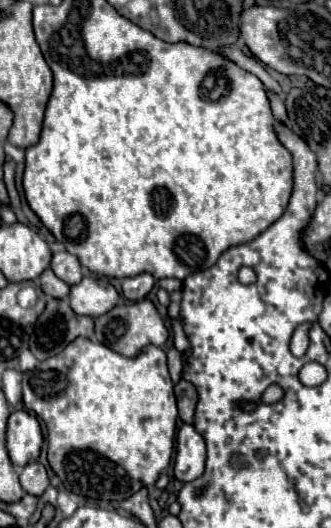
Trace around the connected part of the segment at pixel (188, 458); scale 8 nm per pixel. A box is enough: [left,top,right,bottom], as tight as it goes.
[174,425,206,483]

